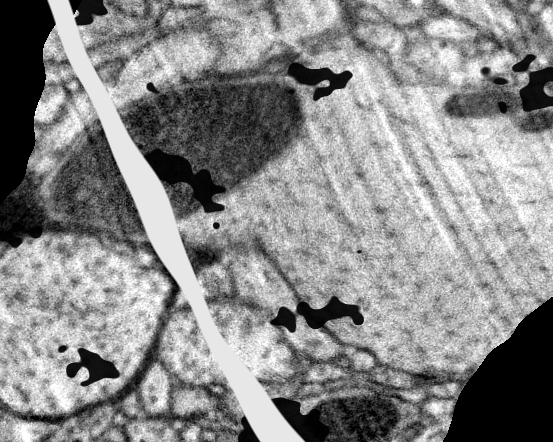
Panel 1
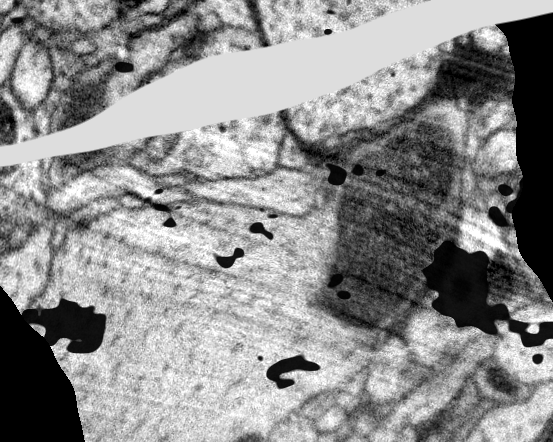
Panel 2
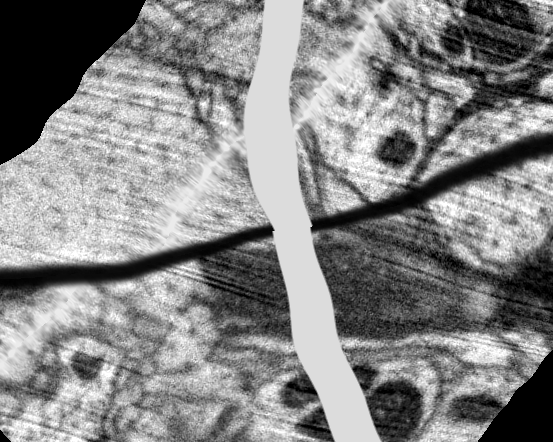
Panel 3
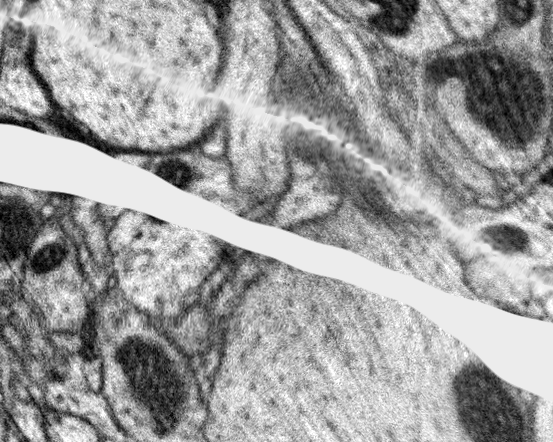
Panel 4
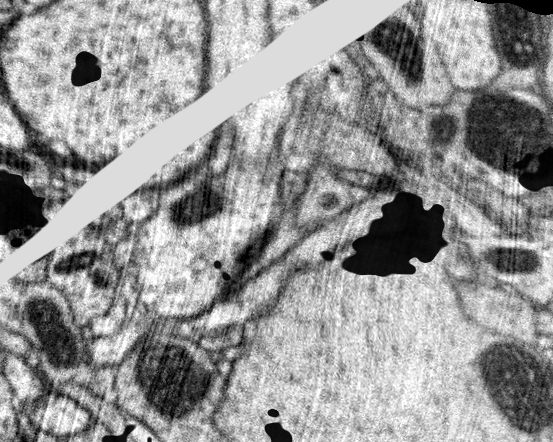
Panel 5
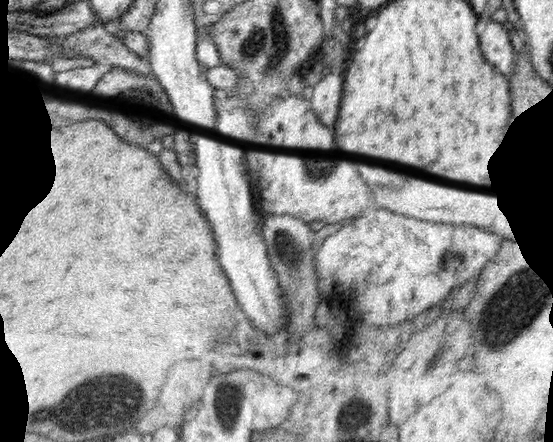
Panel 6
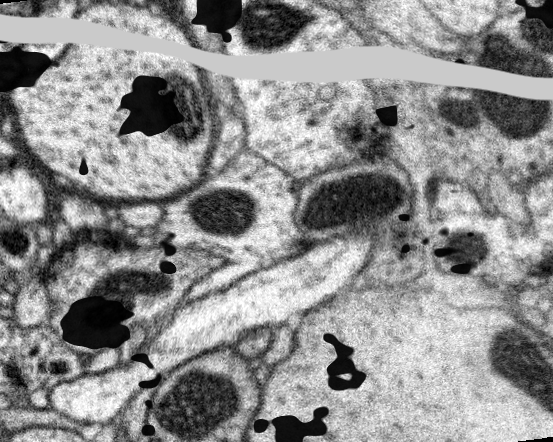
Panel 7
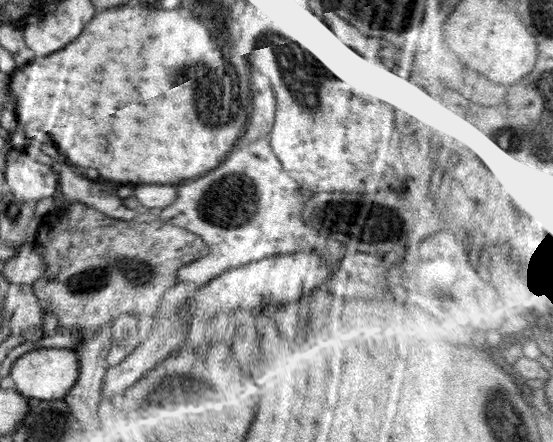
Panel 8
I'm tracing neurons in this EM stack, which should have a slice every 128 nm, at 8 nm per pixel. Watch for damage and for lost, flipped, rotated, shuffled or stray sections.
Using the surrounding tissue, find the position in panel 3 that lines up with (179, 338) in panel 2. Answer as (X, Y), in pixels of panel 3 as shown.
(116, 222)

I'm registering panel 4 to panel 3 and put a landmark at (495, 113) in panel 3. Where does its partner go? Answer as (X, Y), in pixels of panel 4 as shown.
(83, 124)

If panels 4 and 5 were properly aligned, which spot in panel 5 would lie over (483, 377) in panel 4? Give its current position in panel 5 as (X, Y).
(507, 345)

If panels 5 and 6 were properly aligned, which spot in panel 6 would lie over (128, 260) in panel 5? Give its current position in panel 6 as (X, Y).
(277, 70)

